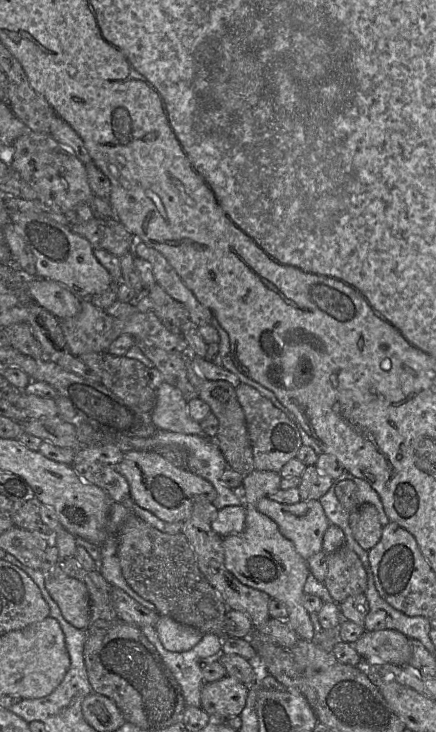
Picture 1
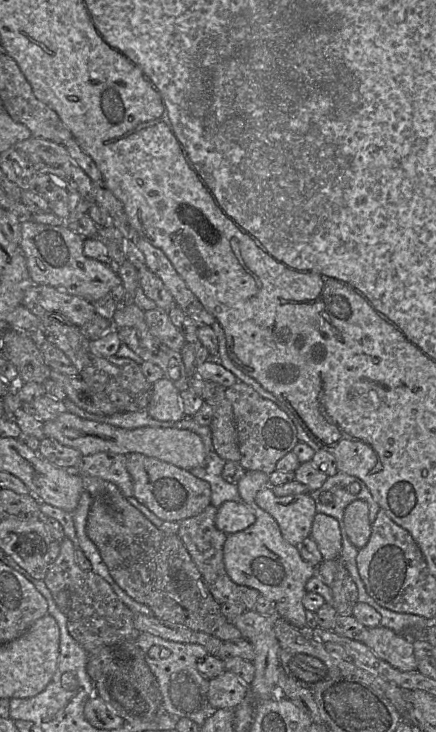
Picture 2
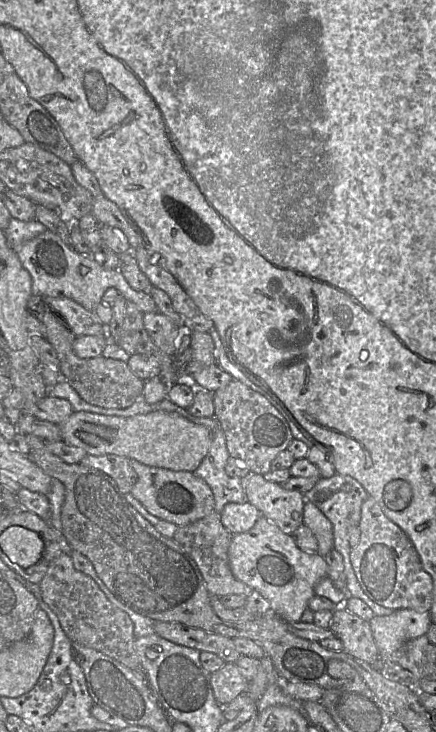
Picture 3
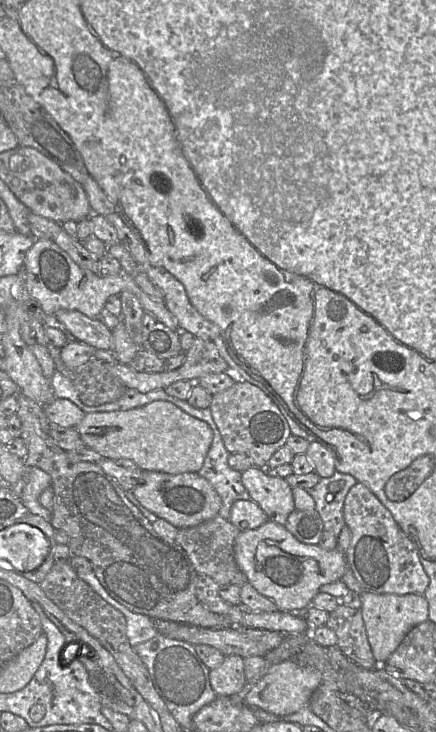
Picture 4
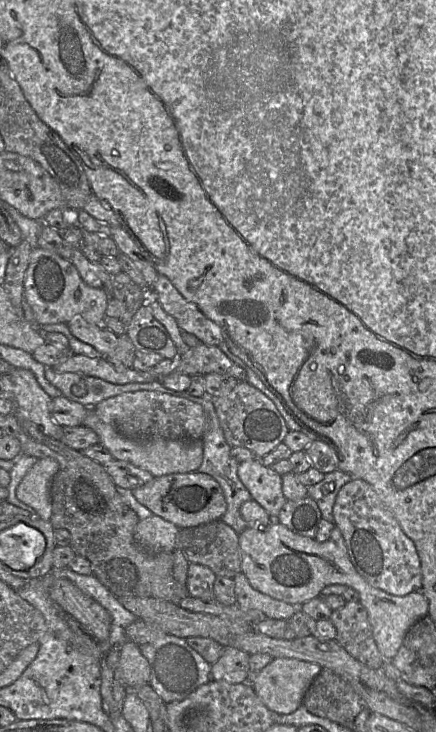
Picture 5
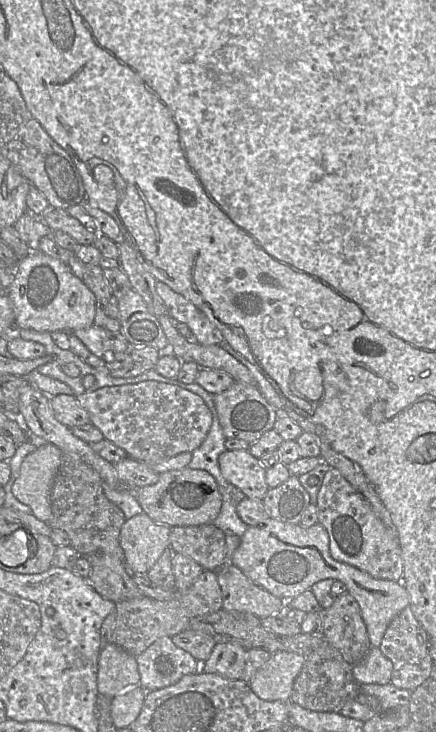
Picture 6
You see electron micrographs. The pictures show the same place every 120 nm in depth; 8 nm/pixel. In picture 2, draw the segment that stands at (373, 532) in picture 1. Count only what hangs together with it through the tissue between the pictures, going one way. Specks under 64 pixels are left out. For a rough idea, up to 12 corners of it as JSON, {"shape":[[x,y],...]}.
{"shape":[[363,500],[344,511],[344,525],[358,549],[369,541],[372,523]]}

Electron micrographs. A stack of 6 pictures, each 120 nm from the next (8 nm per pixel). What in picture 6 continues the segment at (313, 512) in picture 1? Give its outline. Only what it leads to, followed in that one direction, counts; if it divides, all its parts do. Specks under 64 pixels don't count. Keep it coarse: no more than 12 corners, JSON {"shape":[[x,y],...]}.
{"shape":[[248,450],[222,452],[223,477],[263,500],[266,468]]}

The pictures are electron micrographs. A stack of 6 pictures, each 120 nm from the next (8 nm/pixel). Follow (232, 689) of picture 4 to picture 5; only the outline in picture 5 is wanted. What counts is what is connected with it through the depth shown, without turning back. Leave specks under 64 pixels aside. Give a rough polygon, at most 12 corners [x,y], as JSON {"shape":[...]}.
{"shape":[[225,646],[211,679],[247,682],[250,654]]}

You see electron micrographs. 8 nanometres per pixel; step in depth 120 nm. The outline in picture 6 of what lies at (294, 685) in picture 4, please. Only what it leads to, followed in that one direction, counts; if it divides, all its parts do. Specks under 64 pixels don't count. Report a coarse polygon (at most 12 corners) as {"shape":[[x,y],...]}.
{"shape":[[272,653],[250,680],[265,701],[289,702],[306,655]]}

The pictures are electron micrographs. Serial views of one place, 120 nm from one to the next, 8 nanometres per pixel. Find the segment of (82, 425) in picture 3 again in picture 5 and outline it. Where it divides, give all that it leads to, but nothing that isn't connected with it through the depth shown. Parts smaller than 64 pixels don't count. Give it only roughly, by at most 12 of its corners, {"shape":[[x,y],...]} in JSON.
{"shape":[[90,409],[92,429],[115,460],[154,478],[194,472],[203,441],[121,436]]}

